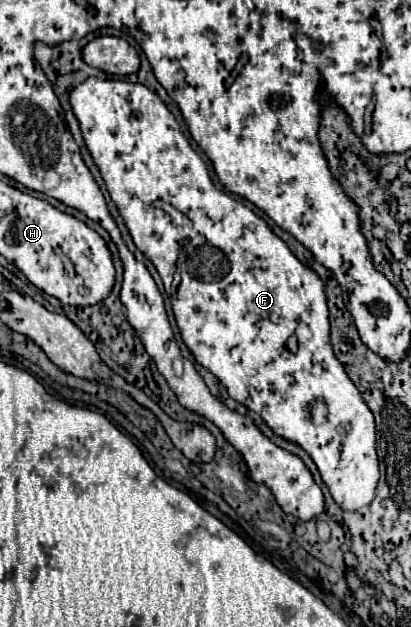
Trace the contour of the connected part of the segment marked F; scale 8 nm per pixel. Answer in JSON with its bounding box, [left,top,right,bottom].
[71,77,379,511]

